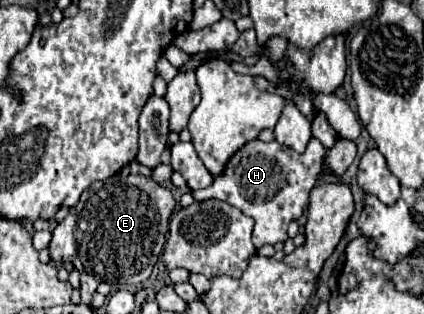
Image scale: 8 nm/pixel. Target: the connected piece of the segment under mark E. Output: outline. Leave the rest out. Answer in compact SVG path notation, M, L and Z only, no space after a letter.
M114 175L106 181L96 181L82 193L80 201L74 207L70 207L68 217L52 231L50 257L54 263L72 263L78 271L86 271L94 275L98 281L106 281L110 285L124 287L132 283L142 283L146 279L144 271L148 267L152 269L162 255L172 211L172 193L144 175Z

